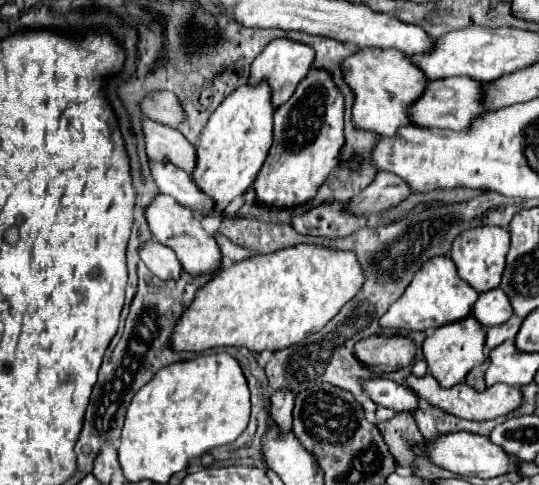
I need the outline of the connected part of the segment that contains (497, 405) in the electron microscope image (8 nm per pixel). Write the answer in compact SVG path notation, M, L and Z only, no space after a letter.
M430 373L422 375L422 377L416 377L416 375L408 375L406 377L406 387L410 387L420 399L428 401L432 407L438 407L454 417L460 417L460 419L470 419L470 421L488 421L488 419L496 419L500 415L508 415L510 411L514 411L516 407L520 407L520 389L518 387L510 387L510 385L504 385L504 383L496 383L492 387L486 387L484 391L476 391L474 387L470 387L468 383L458 383L454 387L448 387L444 389Z

